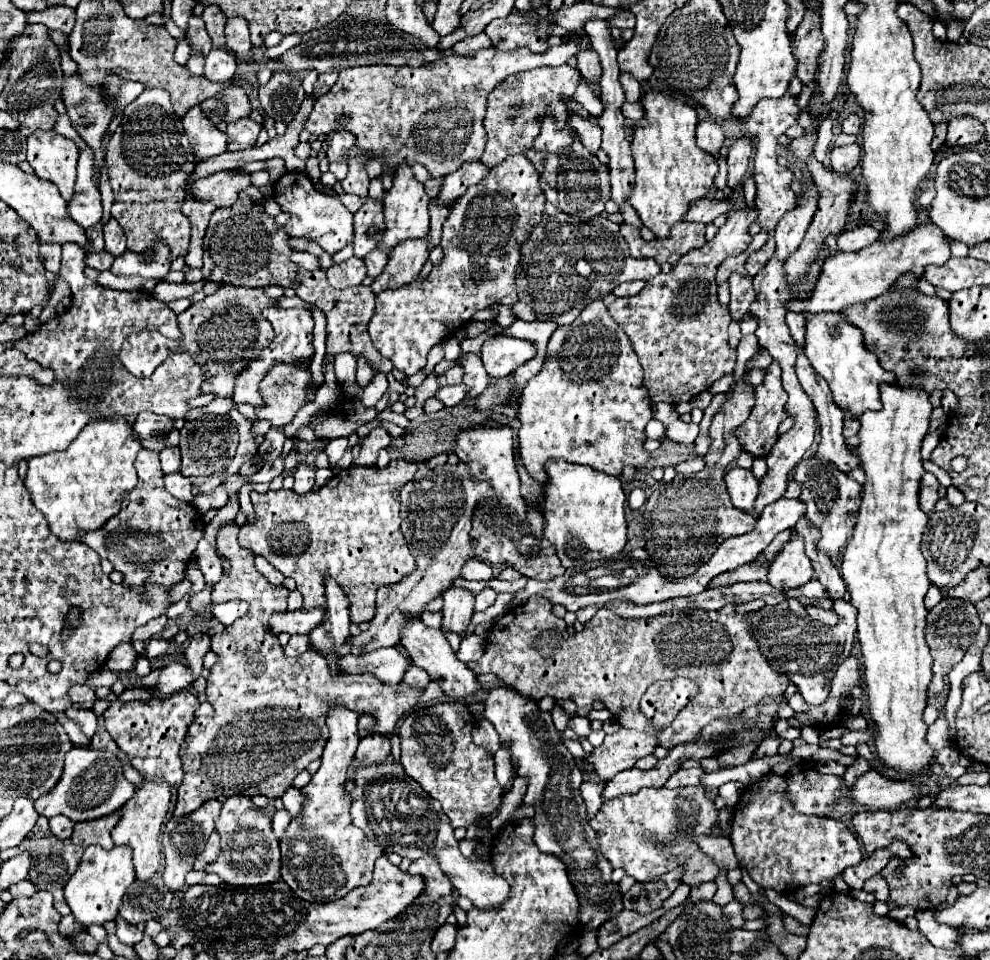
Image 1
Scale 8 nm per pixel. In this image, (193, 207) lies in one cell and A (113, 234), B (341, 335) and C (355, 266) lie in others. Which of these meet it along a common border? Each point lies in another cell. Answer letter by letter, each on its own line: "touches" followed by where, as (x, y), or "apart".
A: apart
B: touches (204, 236)
C: apart

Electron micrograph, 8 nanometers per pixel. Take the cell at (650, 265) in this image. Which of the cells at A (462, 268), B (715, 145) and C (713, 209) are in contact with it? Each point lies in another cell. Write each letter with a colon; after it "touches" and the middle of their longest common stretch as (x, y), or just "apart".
A: touches (521, 255)
B: apart
C: apart

